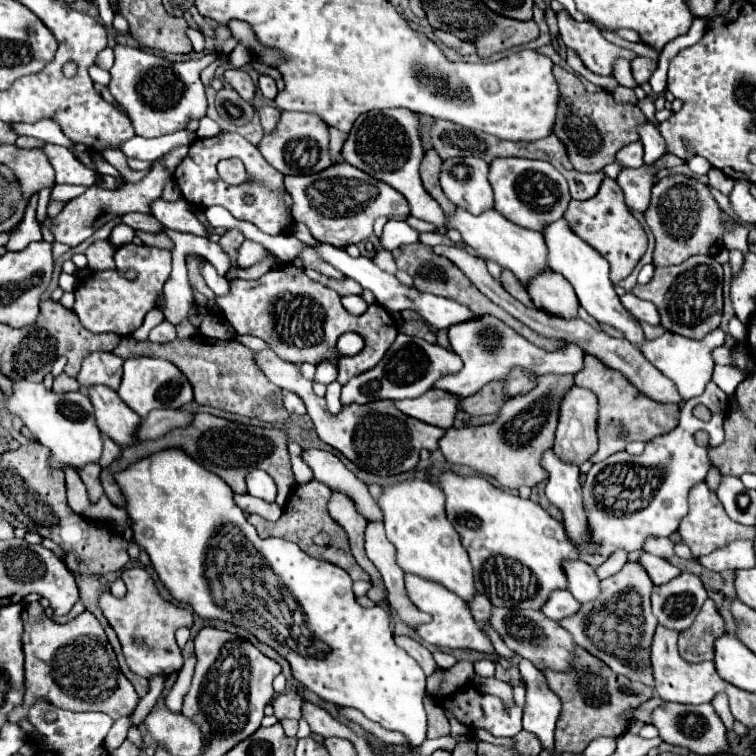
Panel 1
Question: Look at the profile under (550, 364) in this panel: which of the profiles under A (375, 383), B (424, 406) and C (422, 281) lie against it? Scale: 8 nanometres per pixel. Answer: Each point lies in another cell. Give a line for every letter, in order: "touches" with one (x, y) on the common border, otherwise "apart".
A: touches (456, 372)
B: touches (448, 391)
C: touches (521, 333)

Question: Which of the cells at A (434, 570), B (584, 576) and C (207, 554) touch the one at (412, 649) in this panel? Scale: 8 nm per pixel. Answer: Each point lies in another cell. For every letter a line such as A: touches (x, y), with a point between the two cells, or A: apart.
A: apart
B: apart
C: touches (408, 654)

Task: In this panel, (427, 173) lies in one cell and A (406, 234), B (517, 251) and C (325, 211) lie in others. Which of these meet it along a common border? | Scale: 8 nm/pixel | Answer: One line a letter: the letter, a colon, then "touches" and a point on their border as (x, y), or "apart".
A: apart
B: touches (452, 214)
C: apart

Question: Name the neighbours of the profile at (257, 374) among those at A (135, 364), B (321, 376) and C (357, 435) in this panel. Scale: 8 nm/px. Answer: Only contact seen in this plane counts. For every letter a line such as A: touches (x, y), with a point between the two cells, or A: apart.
A: touches (183, 374)
B: apart
C: touches (265, 373)

